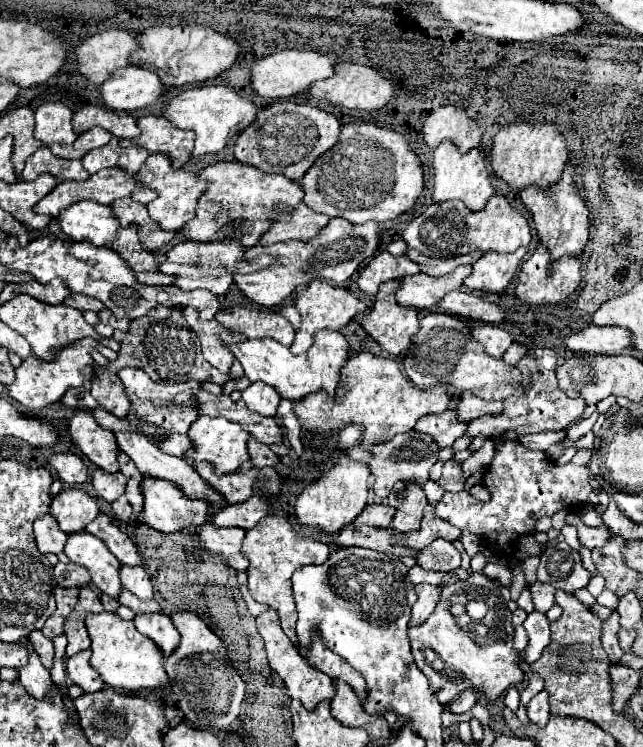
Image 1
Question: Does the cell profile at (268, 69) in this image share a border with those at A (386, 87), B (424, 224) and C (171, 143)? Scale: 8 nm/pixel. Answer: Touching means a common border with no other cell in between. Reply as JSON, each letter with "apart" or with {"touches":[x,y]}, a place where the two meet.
{"A":{"touches":[325,78]},"B":"apart","C":"apart"}

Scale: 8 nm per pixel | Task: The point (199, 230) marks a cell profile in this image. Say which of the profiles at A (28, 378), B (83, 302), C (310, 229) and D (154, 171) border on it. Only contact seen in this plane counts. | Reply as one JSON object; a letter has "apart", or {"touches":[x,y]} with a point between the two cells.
{"A":"apart","B":"apart","C":{"touches":[279,219]},"D":{"touches":[198,201]}}

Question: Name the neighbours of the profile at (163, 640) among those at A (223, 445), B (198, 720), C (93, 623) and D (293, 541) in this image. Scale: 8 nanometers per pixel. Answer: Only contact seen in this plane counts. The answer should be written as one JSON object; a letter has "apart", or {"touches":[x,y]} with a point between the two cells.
{"A":"apart","B":{"touches":[177,631]},"C":{"touches":[148,637]},"D":"apart"}

